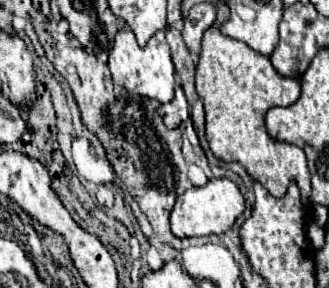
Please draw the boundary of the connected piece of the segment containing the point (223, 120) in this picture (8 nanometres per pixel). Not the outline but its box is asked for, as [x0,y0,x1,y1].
[195,26,311,202]

